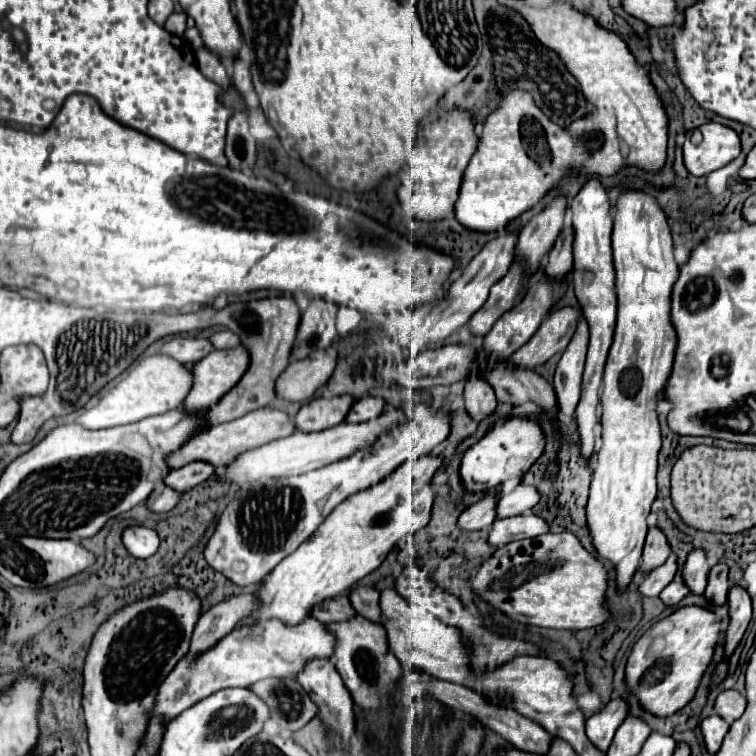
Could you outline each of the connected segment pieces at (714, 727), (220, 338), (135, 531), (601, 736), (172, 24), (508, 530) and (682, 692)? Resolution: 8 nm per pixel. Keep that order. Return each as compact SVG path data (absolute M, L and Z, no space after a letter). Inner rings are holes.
M709 716L701 722L701 734L703 734L703 742L705 742L705 748L709 754L715 754L723 742L723 736L727 734L729 730L729 724L719 718L719 716Z
M221 330L221 332L213 332L209 336L209 342L215 350L225 350L225 348L235 348L239 344L239 338L231 330Z
M131 526L123 532L123 544L135 558L149 558L159 548L159 536L145 526Z
M611 700L599 714L593 714L585 722L587 738L601 750L607 752L615 730L627 718L627 704L623 700Z
M173 12L167 22L165 22L165 30L169 34L175 34L175 36L183 36L185 32L185 20L187 20L187 14L185 12Z
M521 514L493 522L487 542L491 546L505 546L507 542L521 538L535 538L537 534L545 534L545 532L549 532L549 526L543 518L535 514Z
M685 606L675 610L671 616L659 620L651 628L671 628L667 634L653 634L649 646L643 646L643 638L633 646L625 666L625 688L633 694L645 712L667 718L683 708L695 694L695 688L711 662L715 644L719 642L725 624L713 610L699 606Z

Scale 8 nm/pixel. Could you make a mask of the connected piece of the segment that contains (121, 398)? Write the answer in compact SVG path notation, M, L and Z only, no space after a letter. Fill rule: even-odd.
M161 340L150 345L121 375L109 382L78 411L77 424L99 430L139 422L175 410L191 388L191 372L177 360L159 354Z

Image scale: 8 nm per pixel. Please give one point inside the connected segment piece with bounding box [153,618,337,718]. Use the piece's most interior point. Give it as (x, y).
(268, 650)

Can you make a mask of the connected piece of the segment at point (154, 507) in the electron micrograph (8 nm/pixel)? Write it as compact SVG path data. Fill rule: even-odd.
M157 484L153 494L145 500L145 506L155 514L163 514L163 512L169 512L177 504L177 498L179 494L175 490L171 490L169 486Z

